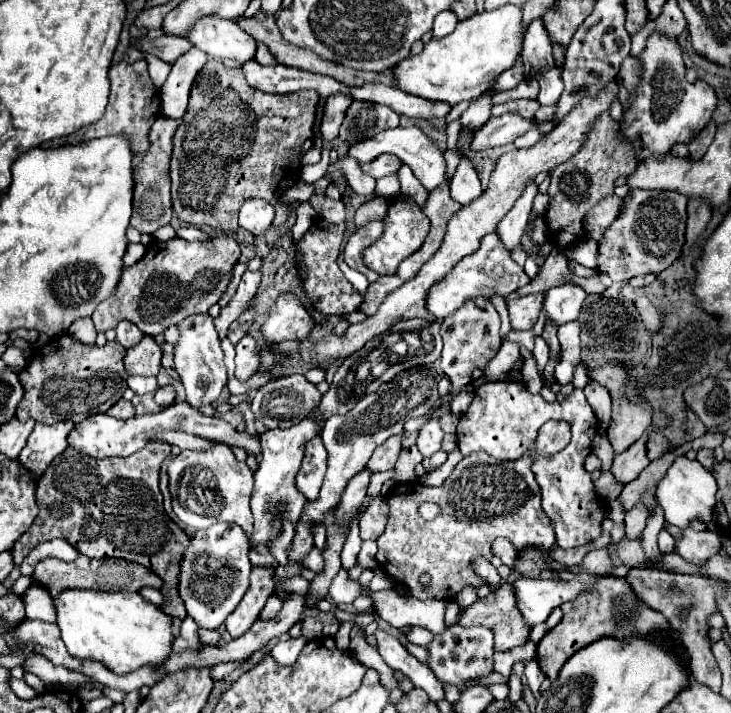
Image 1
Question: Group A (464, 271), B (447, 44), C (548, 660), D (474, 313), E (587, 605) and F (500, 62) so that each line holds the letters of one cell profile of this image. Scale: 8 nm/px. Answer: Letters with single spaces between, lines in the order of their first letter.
A
B F
C E
D

